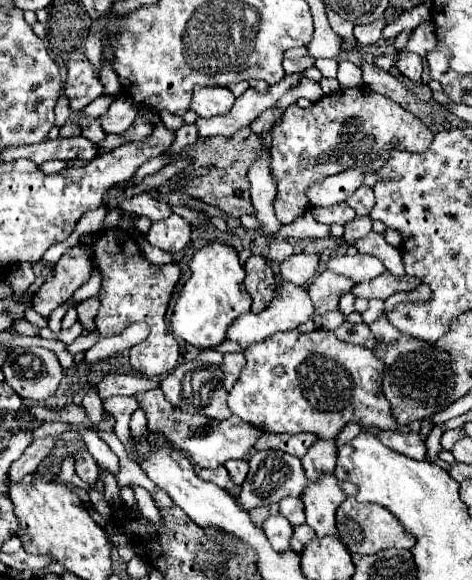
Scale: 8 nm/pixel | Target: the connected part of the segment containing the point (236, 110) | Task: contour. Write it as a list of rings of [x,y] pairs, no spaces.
[[[286,74],[282,82],[268,88],[268,94],[260,94],[254,88],[248,88],[240,98],[236,98],[234,108],[224,116],[212,116],[212,118],[198,118],[196,126],[200,130],[200,136],[216,136],[216,134],[234,134],[236,130],[248,126],[254,122],[254,118],[272,108],[276,100],[292,86],[300,82],[300,74]]]

